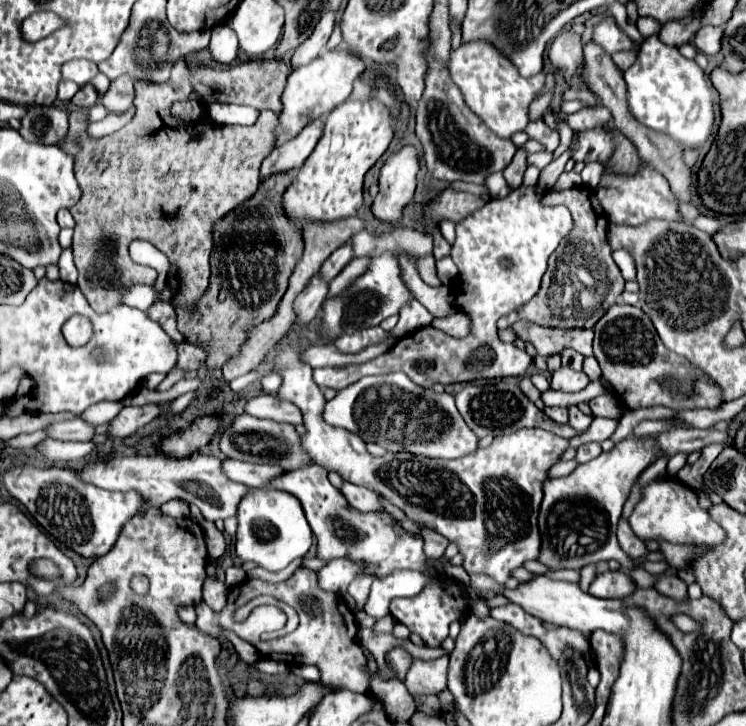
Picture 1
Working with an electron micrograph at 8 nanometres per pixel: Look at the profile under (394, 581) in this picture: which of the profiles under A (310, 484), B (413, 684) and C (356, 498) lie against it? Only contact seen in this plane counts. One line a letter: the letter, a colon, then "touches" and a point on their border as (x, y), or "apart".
A: touches (400, 568)
B: apart
C: apart

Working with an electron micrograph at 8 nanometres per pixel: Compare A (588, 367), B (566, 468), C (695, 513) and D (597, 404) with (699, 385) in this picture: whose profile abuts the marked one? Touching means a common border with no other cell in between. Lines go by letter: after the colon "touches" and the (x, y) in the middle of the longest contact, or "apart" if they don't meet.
A: touches (598, 365)
B: apart
C: apart
D: touches (617, 400)

